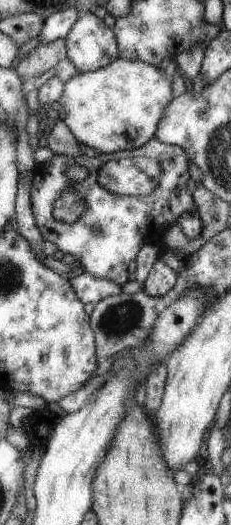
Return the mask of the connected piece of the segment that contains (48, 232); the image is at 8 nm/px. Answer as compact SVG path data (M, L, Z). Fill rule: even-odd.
M155 136L131 151L119 150L118 152L95 155L95 157L87 157L79 153L70 160L63 160L62 157L53 154L49 162L35 167L30 183L30 208L42 241L53 243L61 254L72 255L79 261L83 272L117 283L117 279L121 279L121 273L125 273L127 263L135 259L137 249L149 237L149 233L151 233L151 237L155 233L161 239L161 231L165 231L183 212L189 210L197 212L196 205L193 205L192 195L185 188L189 179L187 159L186 153L179 146L164 144ZM137 156L145 156L160 165L162 174L158 184L149 194L142 196L119 195L111 193L103 185L100 185L97 180L97 172L109 158L135 158ZM70 161L74 165L84 167L88 171L87 177L78 182L68 182L64 171L70 165ZM71 188L84 199L86 210L73 223L65 224L53 219L52 205L63 190Z

